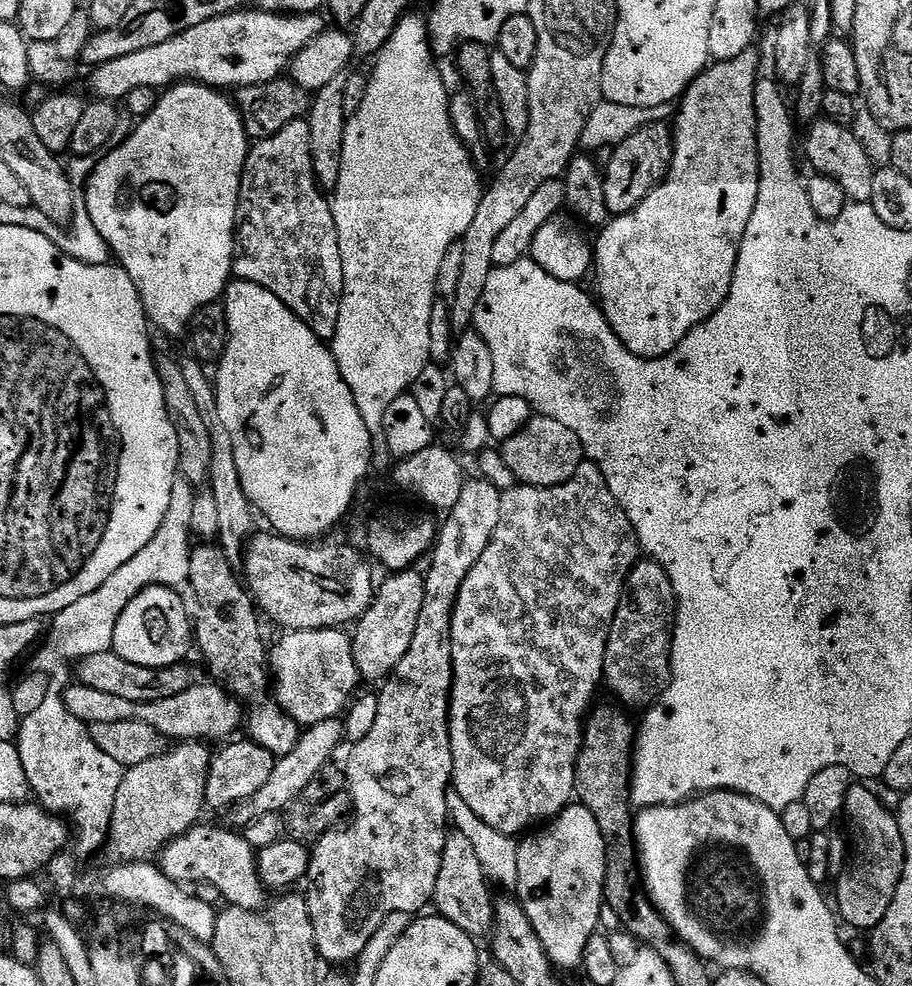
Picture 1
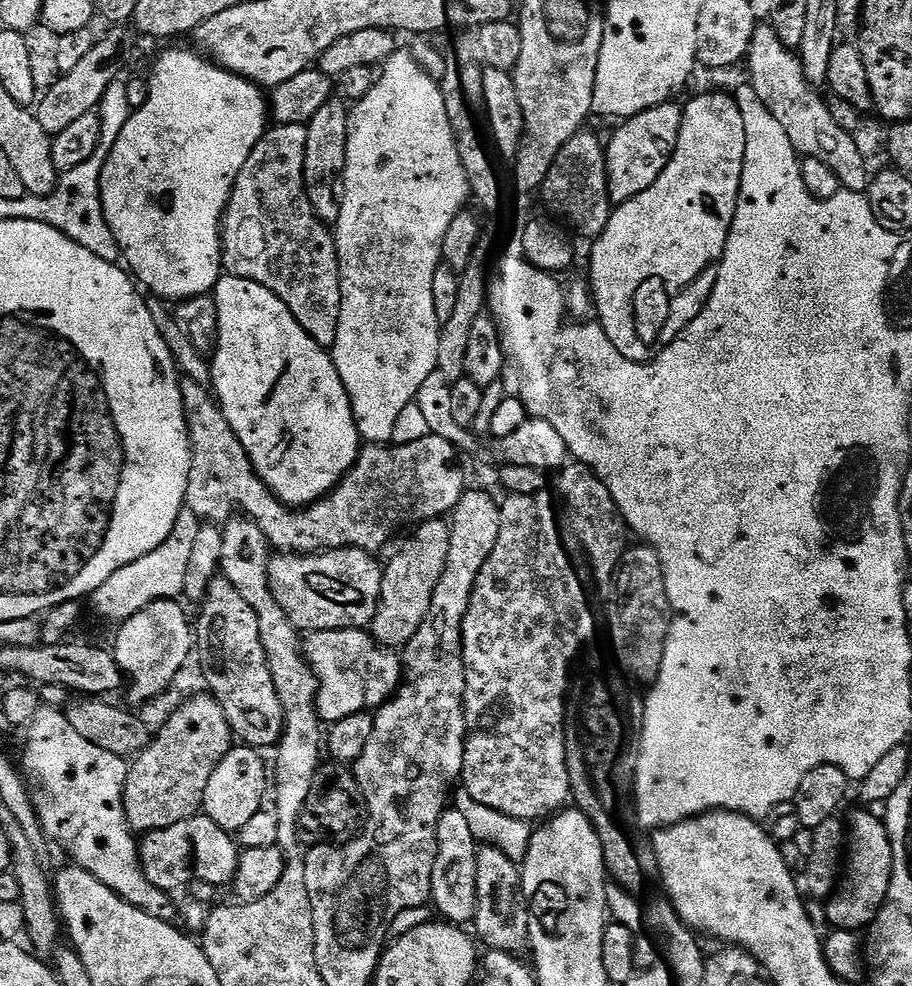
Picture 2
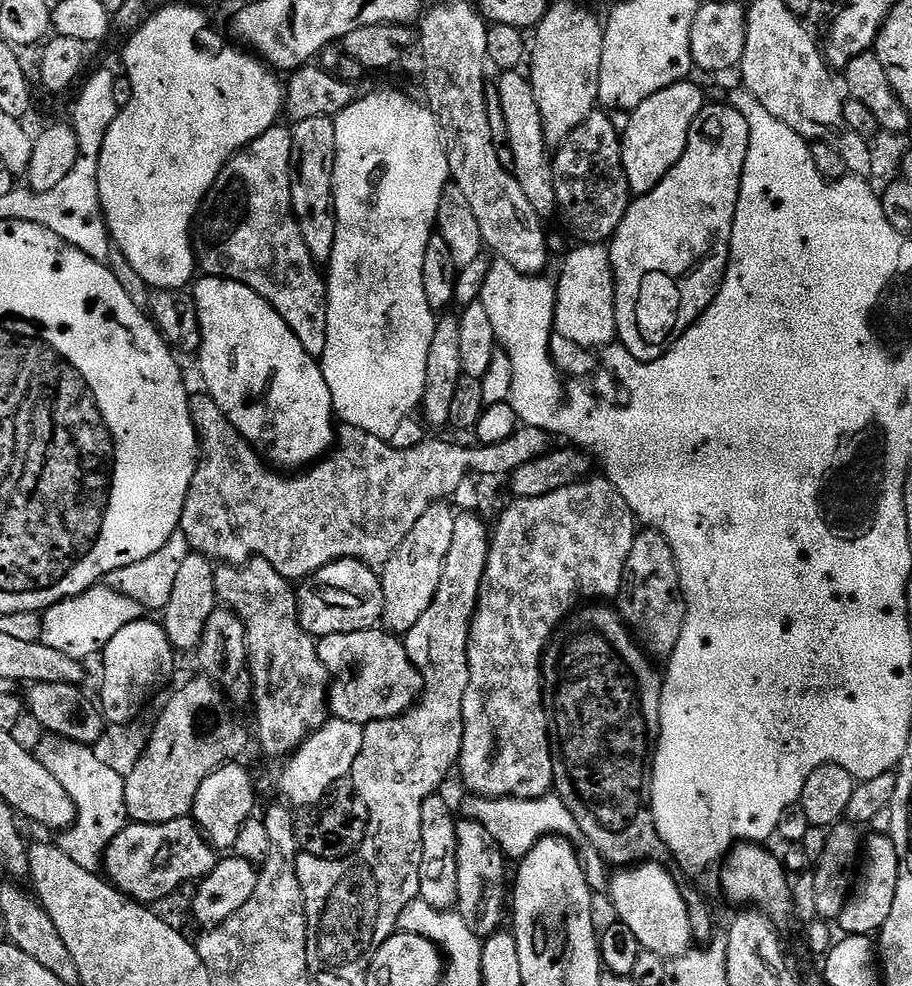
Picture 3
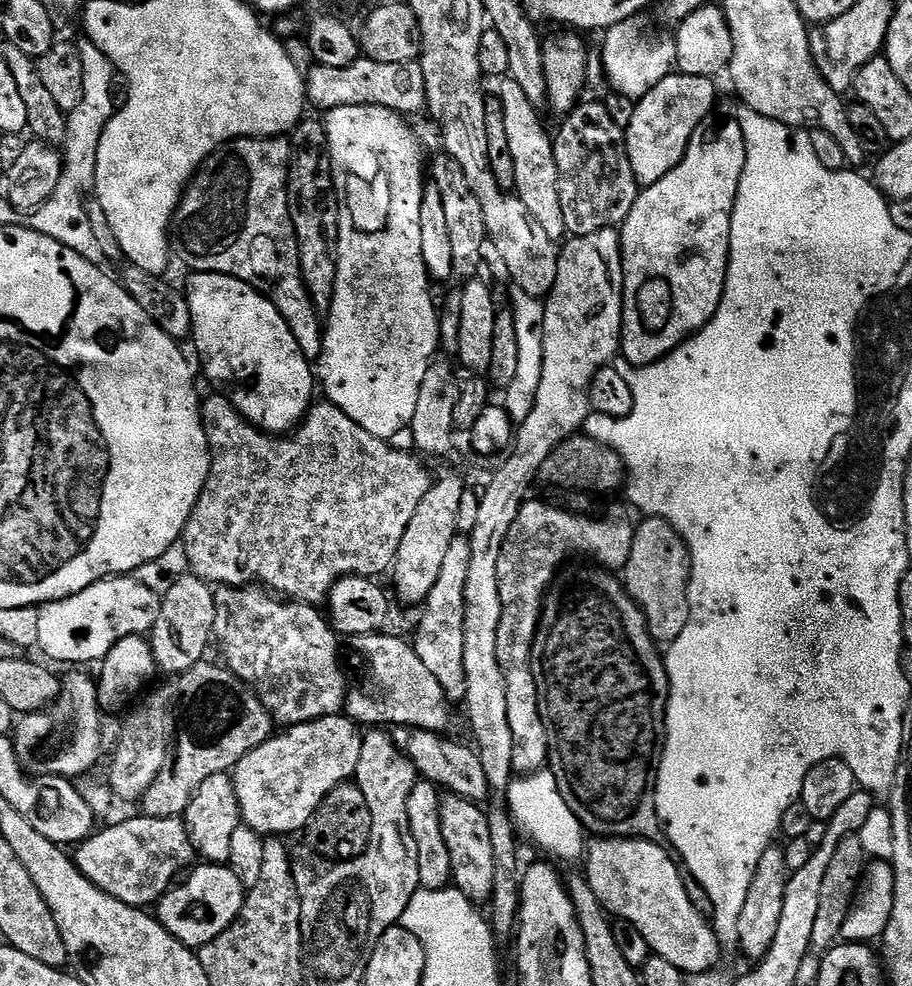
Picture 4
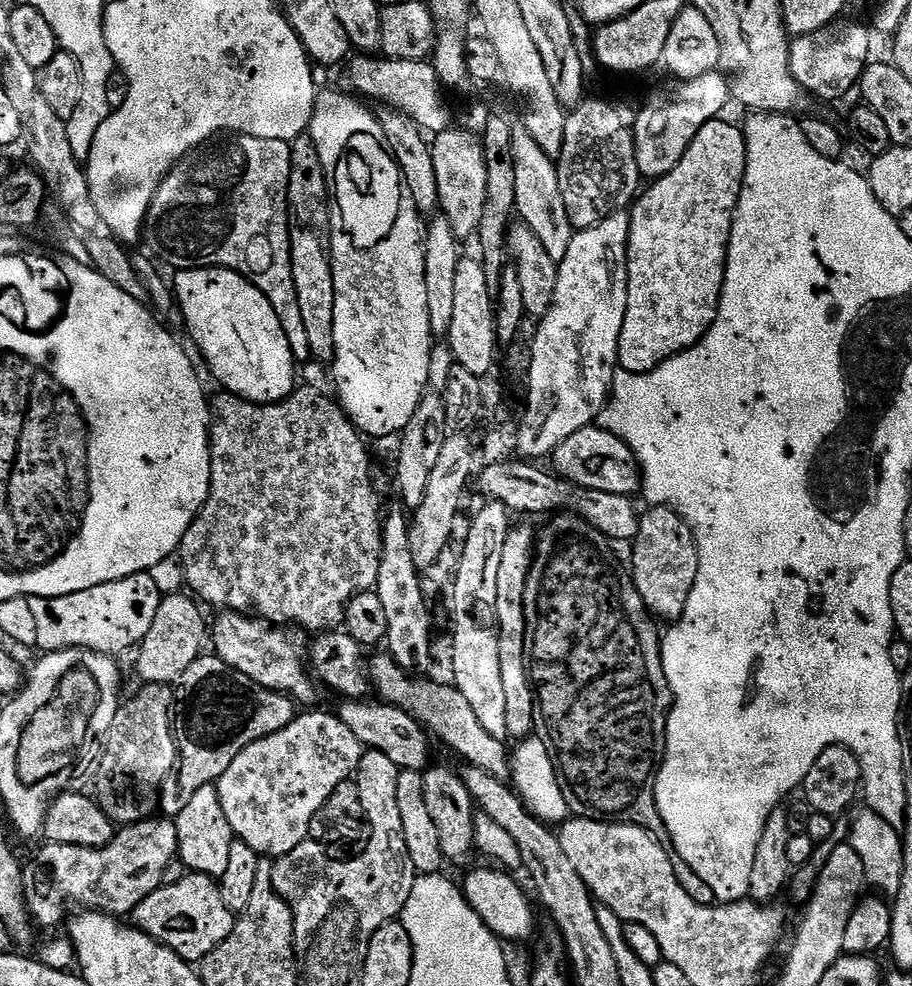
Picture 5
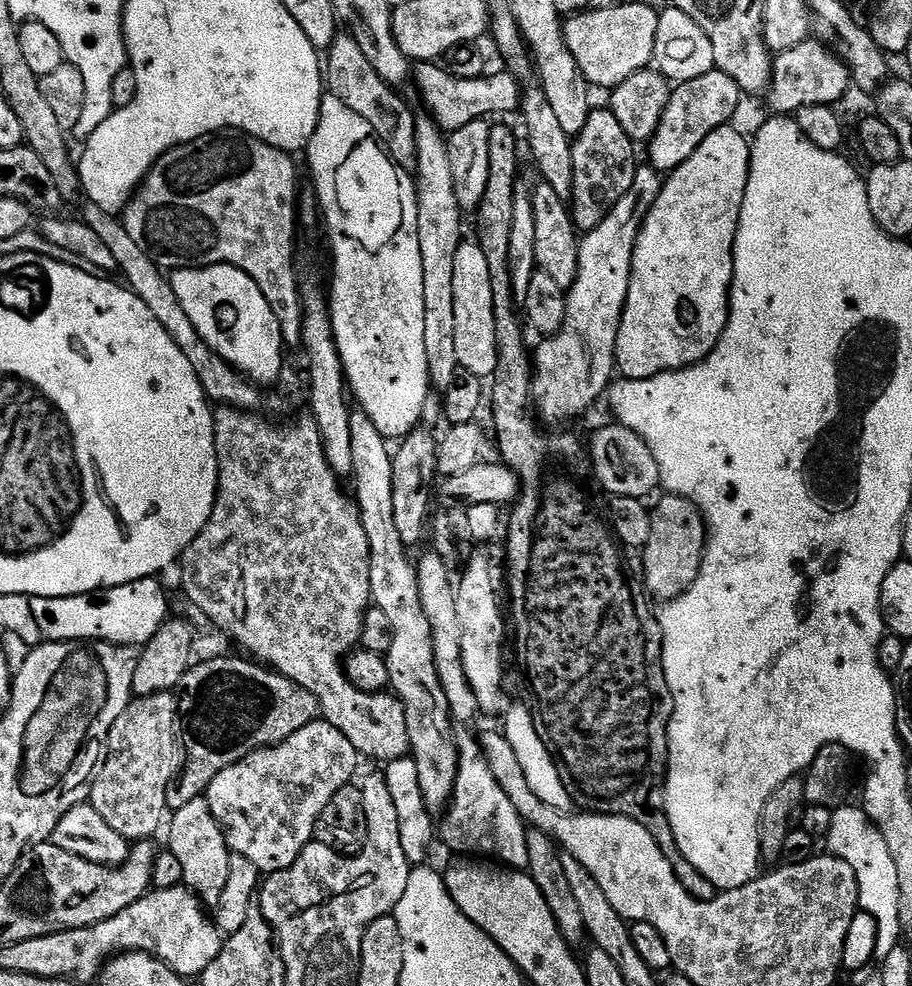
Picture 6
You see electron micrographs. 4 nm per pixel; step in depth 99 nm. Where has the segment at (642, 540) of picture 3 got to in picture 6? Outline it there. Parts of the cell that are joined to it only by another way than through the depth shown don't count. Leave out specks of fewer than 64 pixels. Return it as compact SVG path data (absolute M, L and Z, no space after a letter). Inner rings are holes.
M661 495L656 508L651 509L650 542L642 549L644 556L643 587L649 597L657 596L660 602L677 600L700 577L704 561L704 544L708 530L703 512L694 502L684 496Z

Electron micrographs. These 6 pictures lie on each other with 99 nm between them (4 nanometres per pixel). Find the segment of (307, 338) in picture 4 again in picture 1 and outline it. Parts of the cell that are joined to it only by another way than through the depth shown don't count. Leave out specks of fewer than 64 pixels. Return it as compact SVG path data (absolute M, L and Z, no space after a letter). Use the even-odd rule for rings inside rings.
M307 119L282 126L278 134L257 140L248 149L240 179L240 207L236 229L236 254L232 261L235 279L254 282L279 298L314 334L331 342L338 330L340 295L344 293L342 250L338 250L338 230L334 226L332 205L314 174L310 154L310 126Z

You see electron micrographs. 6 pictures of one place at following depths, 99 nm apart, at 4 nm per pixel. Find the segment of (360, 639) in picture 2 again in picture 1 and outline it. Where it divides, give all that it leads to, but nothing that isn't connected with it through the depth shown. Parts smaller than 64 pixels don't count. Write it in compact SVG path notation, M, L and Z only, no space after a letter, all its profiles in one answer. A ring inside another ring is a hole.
M319 628L301 632L285 631L283 635L284 637L270 648L270 676L274 681L276 703L287 716L294 718L302 726L337 719L351 705L358 692L356 687L362 684L360 671L354 662L351 635L338 628Z

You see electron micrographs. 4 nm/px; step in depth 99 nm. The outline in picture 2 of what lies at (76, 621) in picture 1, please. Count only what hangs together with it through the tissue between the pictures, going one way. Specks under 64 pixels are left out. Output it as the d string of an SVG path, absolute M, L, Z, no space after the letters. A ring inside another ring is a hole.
M185 506L178 514L178 522L174 522L170 538L166 538L158 550L130 562L130 566L122 566L122 570L114 570L114 574L110 574L110 578L98 586L98 590L90 597L93 610L104 620L123 622L154 602L183 597L190 553L201 526L199 518Z

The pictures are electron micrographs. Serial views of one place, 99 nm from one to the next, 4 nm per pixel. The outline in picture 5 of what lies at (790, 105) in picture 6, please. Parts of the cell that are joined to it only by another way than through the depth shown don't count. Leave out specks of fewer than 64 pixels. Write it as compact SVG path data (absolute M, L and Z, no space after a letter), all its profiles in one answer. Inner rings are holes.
M837 19L814 34L802 34L789 43L790 74L808 91L809 97L820 100L840 100L855 89L860 76L870 63L872 36L869 25L855 24L852 20Z

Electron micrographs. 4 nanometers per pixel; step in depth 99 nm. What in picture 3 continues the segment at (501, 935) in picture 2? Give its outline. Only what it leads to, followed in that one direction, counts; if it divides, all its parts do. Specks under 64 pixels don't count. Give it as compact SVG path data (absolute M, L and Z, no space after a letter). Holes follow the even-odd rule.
M457 819L458 834L458 898L455 911L460 912L460 920L467 931L475 936L487 938L501 931L506 920L506 901L510 896L510 872L504 863L506 857L498 846L494 834L482 826L479 819Z

